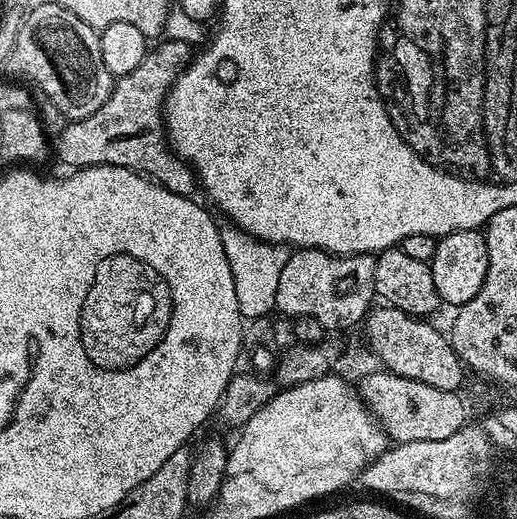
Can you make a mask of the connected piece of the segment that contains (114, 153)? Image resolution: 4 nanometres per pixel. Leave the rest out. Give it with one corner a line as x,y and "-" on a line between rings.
177,38
165,41
158,41
150,49
135,72
127,72
114,81
113,95
99,112
64,123
57,138
57,154
69,168
122,166
153,179
176,194
189,196
194,193
193,189
198,189
197,175
170,147
163,109
173,81
191,61
191,49

